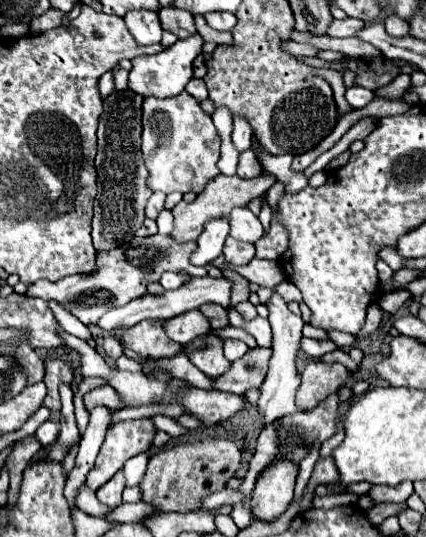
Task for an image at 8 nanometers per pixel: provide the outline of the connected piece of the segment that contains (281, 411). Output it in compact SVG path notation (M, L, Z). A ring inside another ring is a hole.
M274 293L274 297L270 299L268 309L270 309L268 321L270 321L272 333L274 333L274 339L272 339L272 359L270 359L270 369L268 369L266 381L260 387L260 401L256 405L256 409L262 415L264 423L276 421L276 419L296 411L294 397L296 397L296 389L300 387L300 373L296 369L296 355L300 351L302 325L304 325L302 317L296 317L292 311L288 311L284 299L278 293Z

